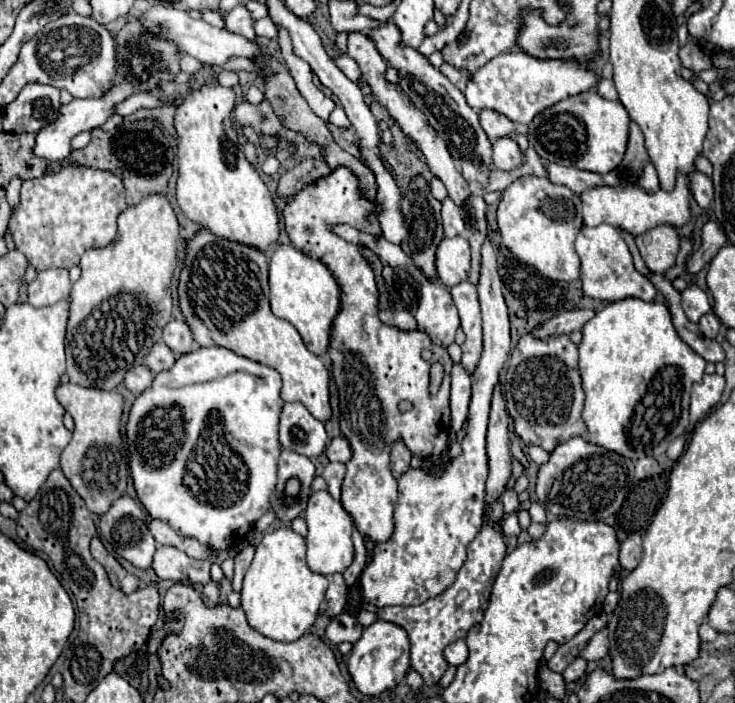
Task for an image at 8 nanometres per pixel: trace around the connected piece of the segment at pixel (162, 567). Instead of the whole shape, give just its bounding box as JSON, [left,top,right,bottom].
[153,547,211,585]

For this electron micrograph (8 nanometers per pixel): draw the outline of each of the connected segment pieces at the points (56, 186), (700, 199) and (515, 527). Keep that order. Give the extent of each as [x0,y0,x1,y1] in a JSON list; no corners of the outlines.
[[9,163,125,273],[689,171,713,209],[503,513,521,537]]

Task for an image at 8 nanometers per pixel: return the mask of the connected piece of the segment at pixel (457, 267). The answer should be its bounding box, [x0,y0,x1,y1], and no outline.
[435,237,471,287]

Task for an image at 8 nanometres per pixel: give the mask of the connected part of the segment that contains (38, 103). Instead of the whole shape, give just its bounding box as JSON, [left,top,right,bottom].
[3,83,59,133]

